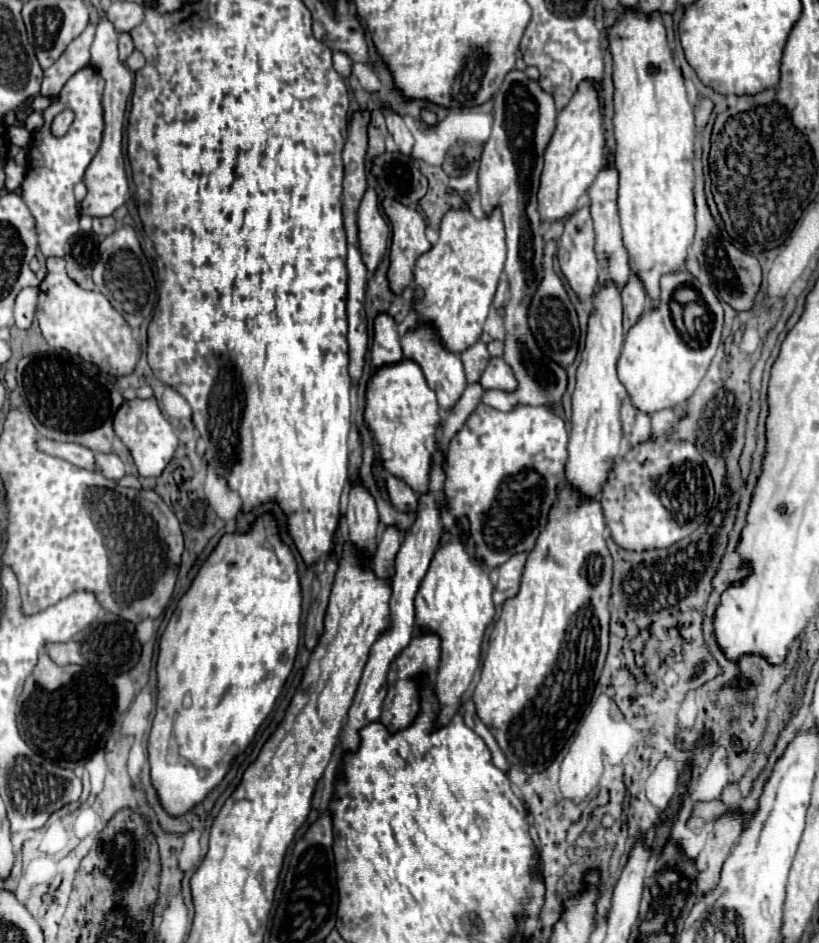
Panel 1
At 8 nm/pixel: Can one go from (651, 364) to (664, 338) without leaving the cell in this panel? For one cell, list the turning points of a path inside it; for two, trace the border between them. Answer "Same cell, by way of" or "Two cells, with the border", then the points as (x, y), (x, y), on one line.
Same cell, by way of (652, 362)

